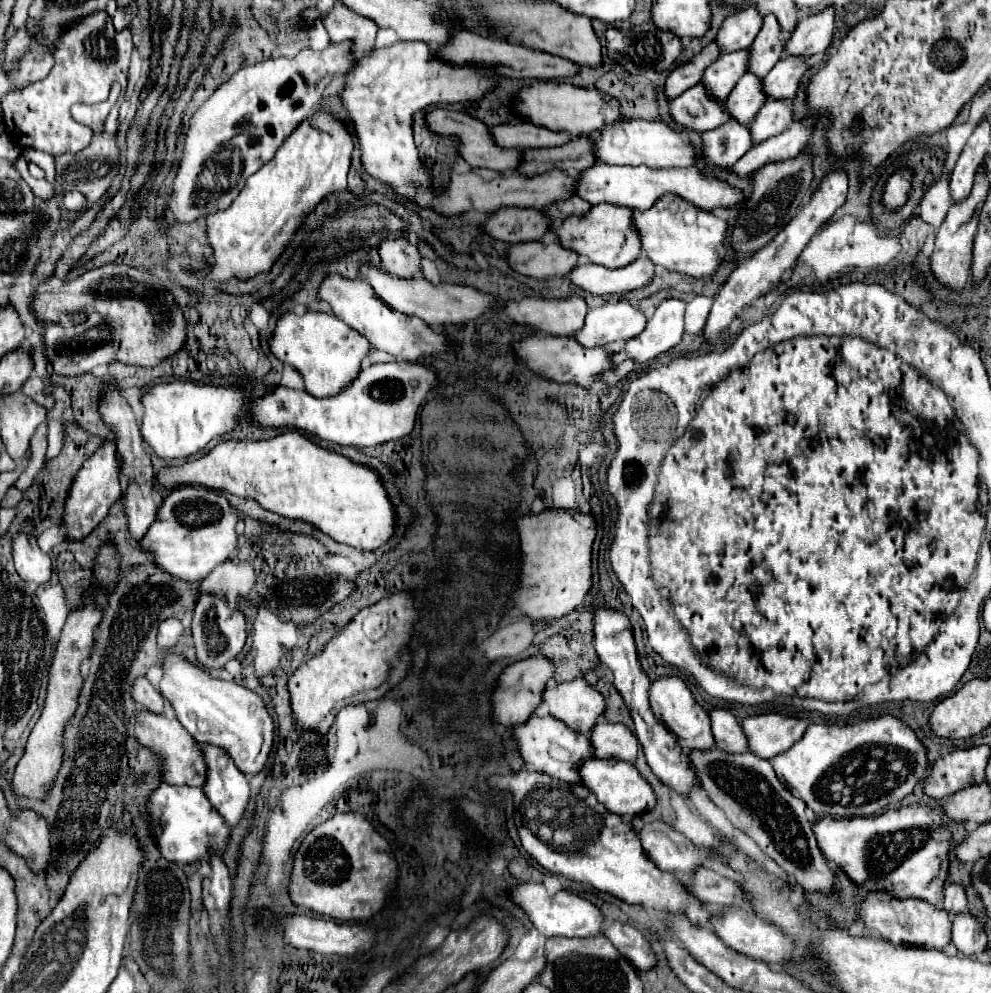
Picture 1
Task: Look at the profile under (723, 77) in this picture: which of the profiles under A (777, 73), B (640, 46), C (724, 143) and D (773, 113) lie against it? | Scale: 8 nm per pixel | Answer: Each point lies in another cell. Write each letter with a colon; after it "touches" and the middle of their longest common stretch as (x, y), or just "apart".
A: apart
B: apart
C: apart
D: apart

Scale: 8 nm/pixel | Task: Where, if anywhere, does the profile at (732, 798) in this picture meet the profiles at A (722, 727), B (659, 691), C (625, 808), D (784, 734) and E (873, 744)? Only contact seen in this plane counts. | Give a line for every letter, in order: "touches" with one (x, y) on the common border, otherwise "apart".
A: touches (731, 752)
B: touches (701, 750)
C: apart
D: touches (759, 756)
E: touches (785, 786)

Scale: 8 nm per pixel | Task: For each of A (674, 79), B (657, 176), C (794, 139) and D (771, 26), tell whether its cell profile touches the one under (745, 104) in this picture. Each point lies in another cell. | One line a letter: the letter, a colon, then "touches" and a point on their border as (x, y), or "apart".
A: apart
B: apart
C: apart
D: touches (754, 74)

